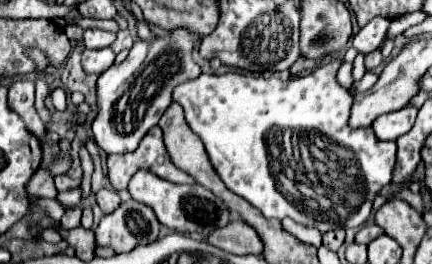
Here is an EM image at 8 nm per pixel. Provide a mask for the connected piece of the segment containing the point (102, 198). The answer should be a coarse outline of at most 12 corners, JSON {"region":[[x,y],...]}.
{"region":[[100,189],[96,201],[104,213],[122,203],[118,191]]}

